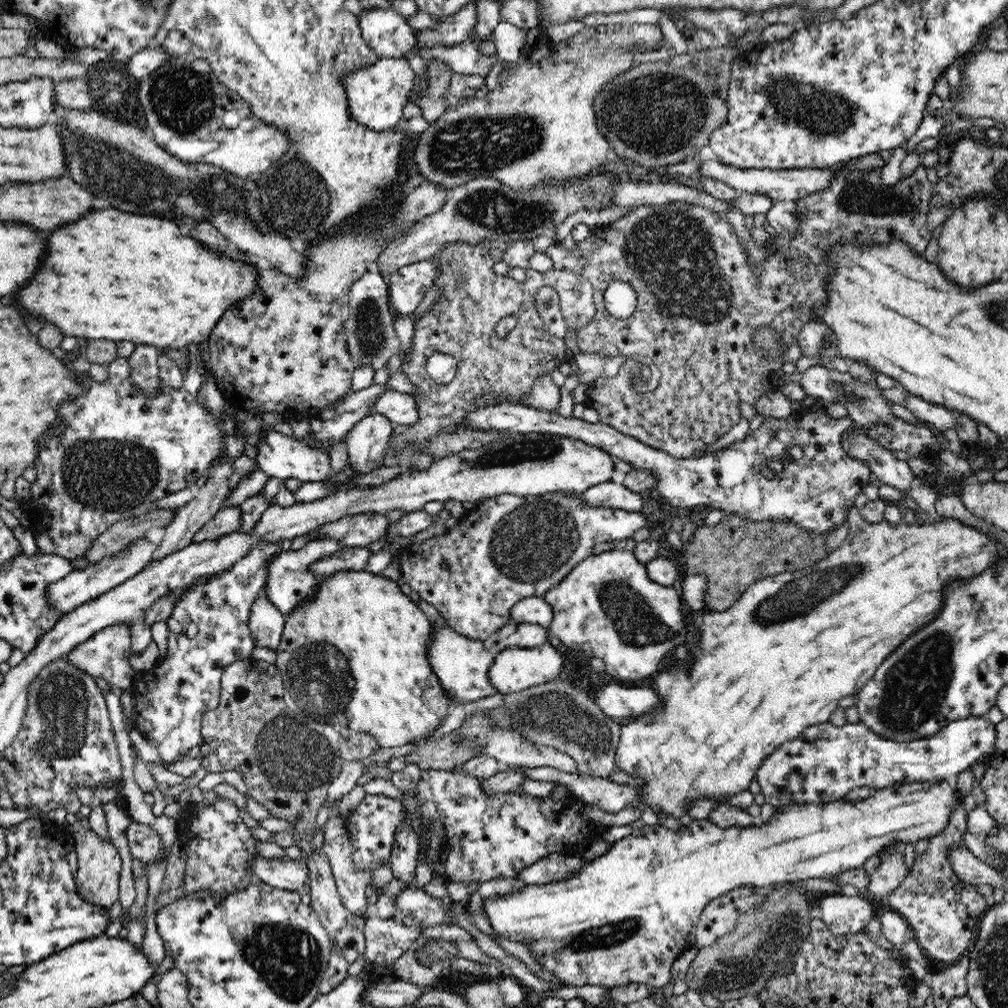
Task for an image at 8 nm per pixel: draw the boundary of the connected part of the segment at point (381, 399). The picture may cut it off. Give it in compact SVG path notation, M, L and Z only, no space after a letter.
M384 391L371 406L371 412L385 416L395 427L410 426L417 421L416 403L409 393Z

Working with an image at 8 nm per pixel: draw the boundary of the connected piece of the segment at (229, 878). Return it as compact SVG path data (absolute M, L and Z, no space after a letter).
M220 797L213 803L200 803L199 805L189 806L182 810L180 818L177 820L178 844L187 845L189 853L187 854L184 879L182 880L183 895L193 897L195 892L208 891L210 895L234 894L239 890L245 889L252 881L260 882L249 872L249 862L256 857L262 857L256 854L257 842L260 841L252 837L250 828L244 824L236 805L232 801Z

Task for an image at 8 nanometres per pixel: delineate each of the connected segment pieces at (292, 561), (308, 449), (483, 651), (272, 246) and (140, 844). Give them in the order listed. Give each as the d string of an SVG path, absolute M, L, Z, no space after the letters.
M320 537L308 541L299 550L288 549L275 554L275 557L272 557L267 564L267 579L263 588L267 599L277 606L283 615L295 611L298 605L315 593L317 584L321 581L311 573L311 564L320 557L331 555L339 547L336 541L332 541L328 537Z
M271 428L258 441L256 448L257 454L254 461L257 462L259 469L269 477L278 478L281 482L290 478L300 480L302 483L323 482L333 472L328 452L315 448L308 438L288 437L286 430L278 432Z
M448 625L433 626L431 643L427 646L427 661L439 678L444 691L448 691L450 699L454 699L458 705L476 702L498 693L487 680L487 670L494 657L495 655L486 649L483 641L465 637Z
M53 97L53 111L64 117L60 124L69 178L94 194L96 208L118 208L168 221L192 218L198 224L210 223L236 248L268 262L266 266L278 268L295 280L306 278L304 252L293 250L289 240L271 228L262 198L246 189L245 179L214 165L178 160L158 148L142 130L114 118L106 120L98 112L92 112L90 118L90 114L80 109L62 107L56 97Z
M131 823L126 838L133 858L143 863L153 863L163 848L160 834L148 825Z

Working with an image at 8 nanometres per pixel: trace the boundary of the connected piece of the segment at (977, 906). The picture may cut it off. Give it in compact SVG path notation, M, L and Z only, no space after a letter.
M964 769L956 778L955 789L963 798L963 803L951 812L948 828L940 832L940 836L929 838L924 853L915 853L912 869L907 872L900 886L887 896L890 908L900 913L911 926L914 939L924 955L950 964L956 963L964 953L968 953L977 934L979 918L990 908L984 903L982 895L977 893L977 885L958 878L947 856L948 847L964 845L962 837L968 832L968 811L977 806L971 798L972 788L976 784L972 769Z

